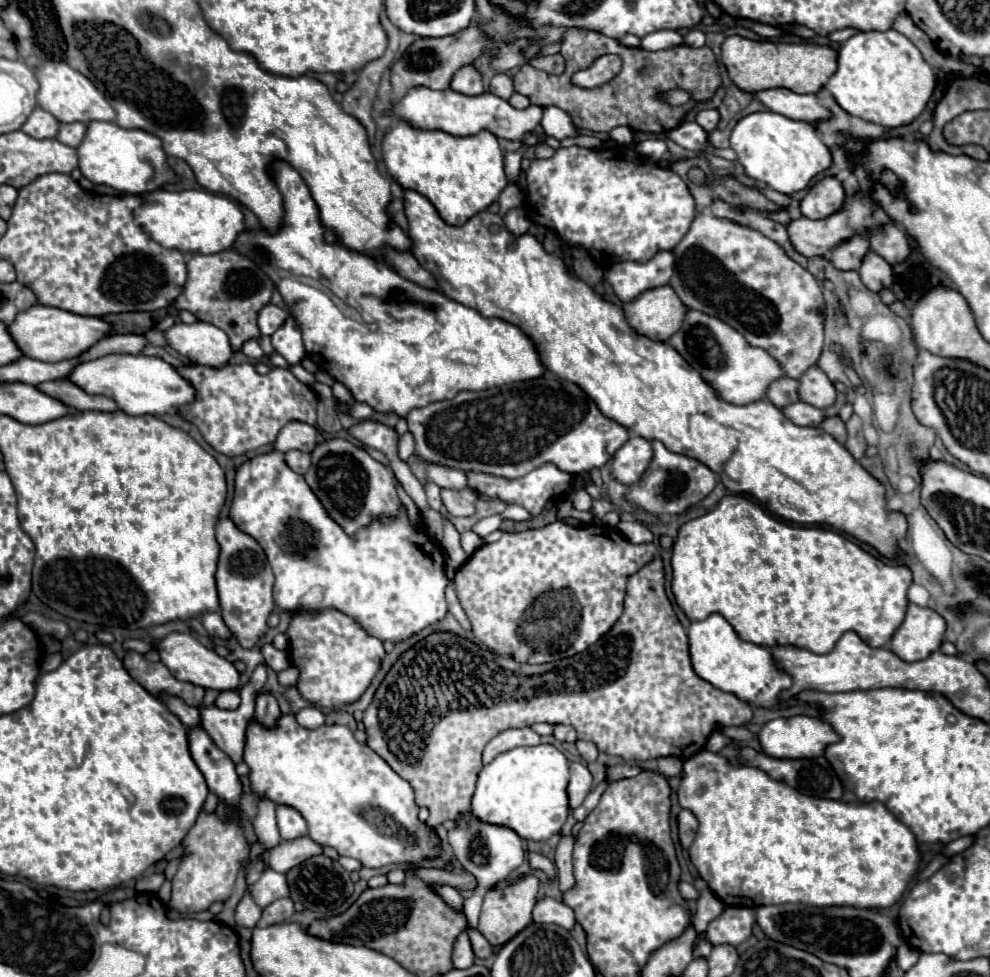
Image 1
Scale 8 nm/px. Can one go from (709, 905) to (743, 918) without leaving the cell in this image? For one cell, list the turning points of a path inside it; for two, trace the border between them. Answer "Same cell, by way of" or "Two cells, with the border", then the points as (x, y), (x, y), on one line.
Two cells, with the border (706, 932), (708, 925), (714, 919), (716, 919), (716, 917), (719, 917), (724, 912), (724, 909), (727, 906)

